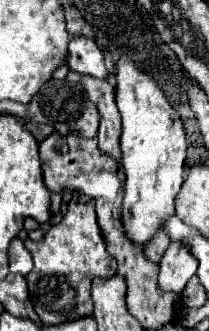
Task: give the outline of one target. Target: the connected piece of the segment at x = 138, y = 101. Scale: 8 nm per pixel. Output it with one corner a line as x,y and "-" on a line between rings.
124,55
116,63
116,105
122,115
122,167
126,171
126,195
124,195
124,227
132,241
146,243
164,223
166,217
174,213
174,197
178,195
184,181
184,159
186,159
186,133
180,115
174,111
170,101
166,99
160,85
144,73
136,63
126,59

